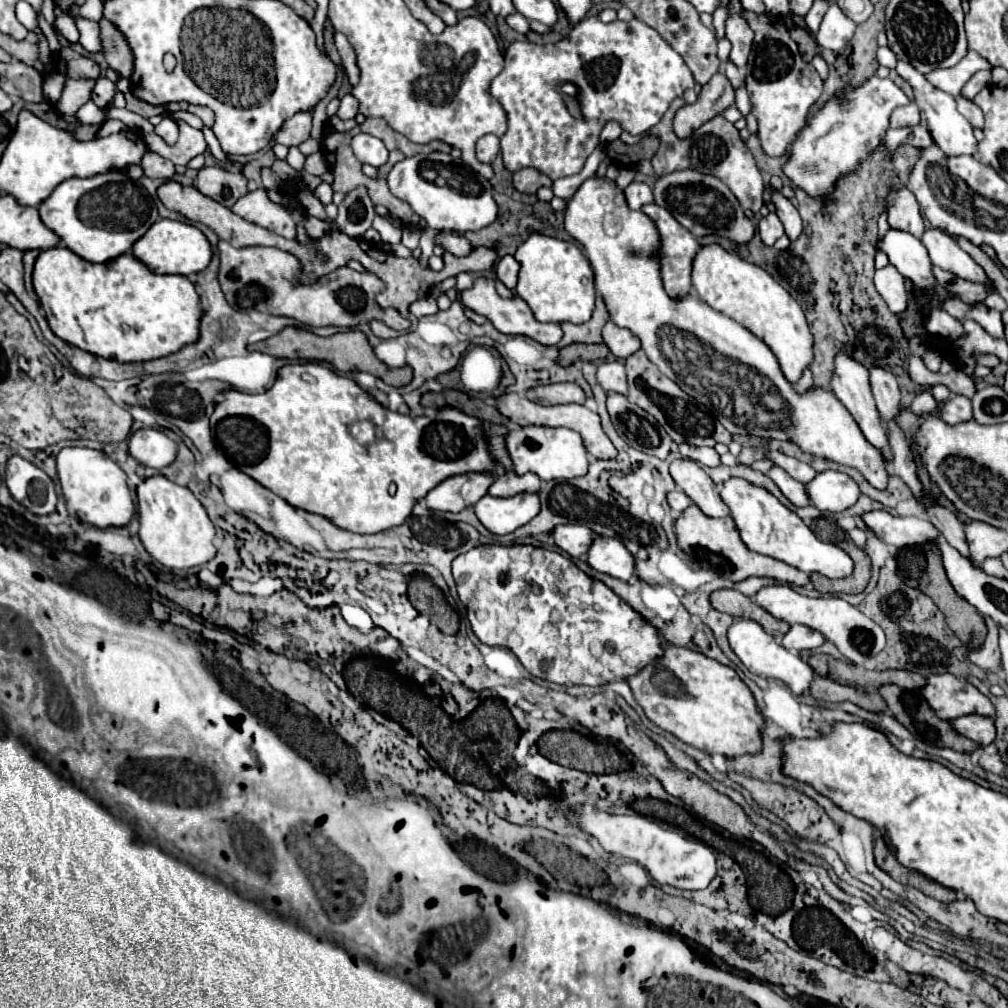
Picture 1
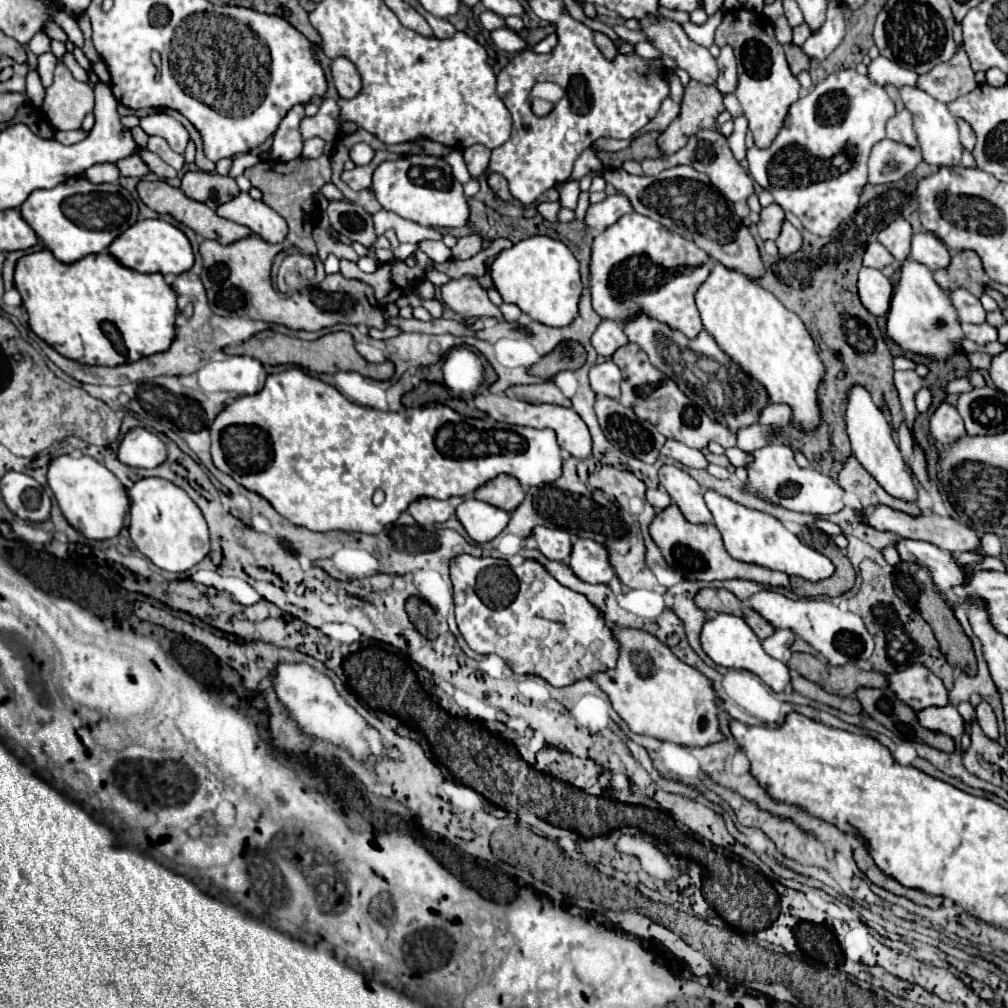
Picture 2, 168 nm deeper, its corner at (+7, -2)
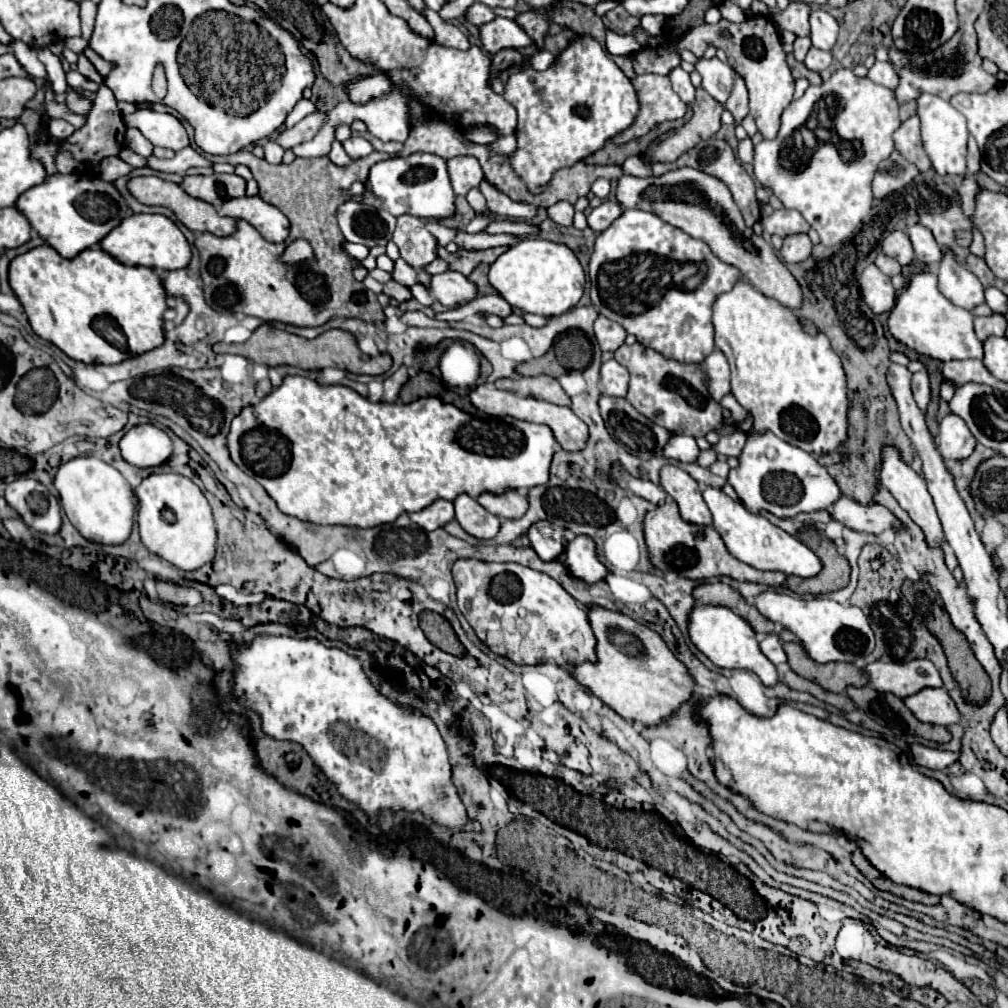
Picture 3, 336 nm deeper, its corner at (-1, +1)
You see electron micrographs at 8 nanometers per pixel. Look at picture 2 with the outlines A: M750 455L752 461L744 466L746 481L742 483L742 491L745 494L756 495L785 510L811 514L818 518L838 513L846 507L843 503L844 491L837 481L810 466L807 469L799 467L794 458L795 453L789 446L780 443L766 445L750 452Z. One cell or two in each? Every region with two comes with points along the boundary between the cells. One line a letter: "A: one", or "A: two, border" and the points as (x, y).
A: one

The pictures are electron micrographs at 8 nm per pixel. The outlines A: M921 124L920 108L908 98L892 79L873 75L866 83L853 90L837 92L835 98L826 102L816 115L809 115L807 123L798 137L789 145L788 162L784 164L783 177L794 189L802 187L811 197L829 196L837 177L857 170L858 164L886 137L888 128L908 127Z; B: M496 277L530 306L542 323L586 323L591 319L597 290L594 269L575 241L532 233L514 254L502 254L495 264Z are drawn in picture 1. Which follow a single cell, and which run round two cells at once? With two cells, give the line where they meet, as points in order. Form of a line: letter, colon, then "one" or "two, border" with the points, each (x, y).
A: two, border (911, 100), (906, 104), (898, 106), (890, 114), (888, 120), (889, 127)
B: two, border (513, 254), (512, 256), (519, 263), (514, 290)

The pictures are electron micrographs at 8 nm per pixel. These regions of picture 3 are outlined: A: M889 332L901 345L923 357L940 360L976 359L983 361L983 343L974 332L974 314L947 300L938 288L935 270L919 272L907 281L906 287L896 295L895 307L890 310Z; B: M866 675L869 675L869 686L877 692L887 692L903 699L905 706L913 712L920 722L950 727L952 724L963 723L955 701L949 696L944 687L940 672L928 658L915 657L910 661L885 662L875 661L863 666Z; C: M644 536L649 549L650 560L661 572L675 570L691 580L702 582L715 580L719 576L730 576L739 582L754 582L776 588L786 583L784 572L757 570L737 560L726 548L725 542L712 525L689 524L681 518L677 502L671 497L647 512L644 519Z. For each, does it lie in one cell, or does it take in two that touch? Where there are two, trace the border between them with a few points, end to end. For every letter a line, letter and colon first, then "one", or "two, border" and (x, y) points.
A: one
B: two, border (943, 687), (925, 687), (903, 699)
C: one

